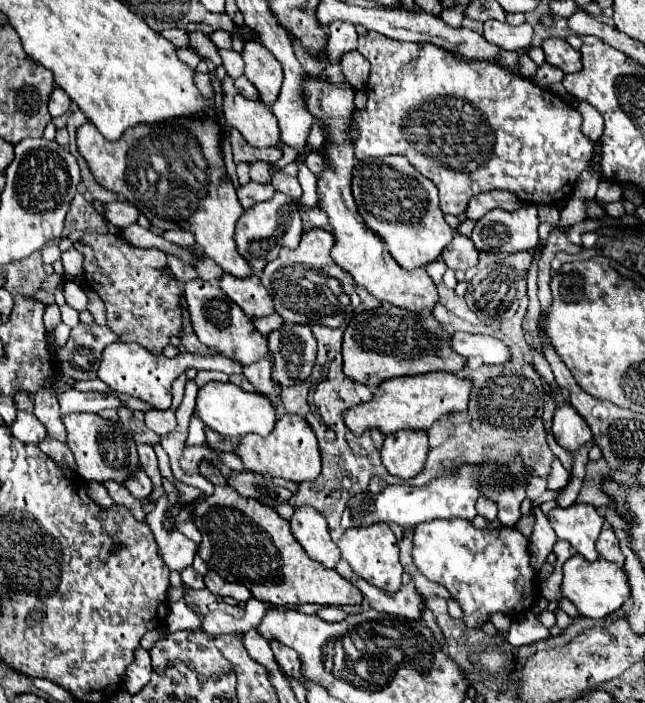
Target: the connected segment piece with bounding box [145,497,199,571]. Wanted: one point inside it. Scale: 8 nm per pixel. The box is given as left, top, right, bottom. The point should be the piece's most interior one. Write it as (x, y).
(177, 551)

